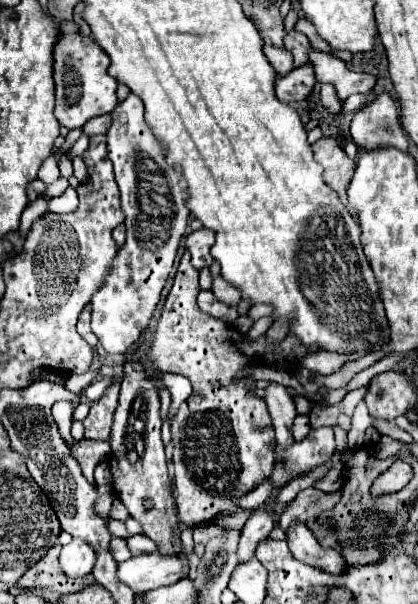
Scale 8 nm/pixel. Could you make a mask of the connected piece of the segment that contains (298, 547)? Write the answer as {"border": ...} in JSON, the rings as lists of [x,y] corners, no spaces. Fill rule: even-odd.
{"border":[[[295,522],[295,524],[291,524],[291,526],[285,530],[285,534],[287,534],[287,544],[289,544],[291,554],[293,554],[297,560],[305,562],[305,548],[307,548],[307,544],[315,544],[315,542],[317,542],[317,540],[313,538],[311,530],[305,526],[305,522]]]}

